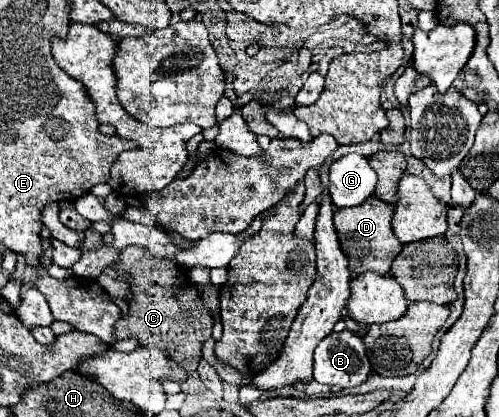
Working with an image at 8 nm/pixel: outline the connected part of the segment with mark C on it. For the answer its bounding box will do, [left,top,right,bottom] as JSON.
[114,246,212,376]

